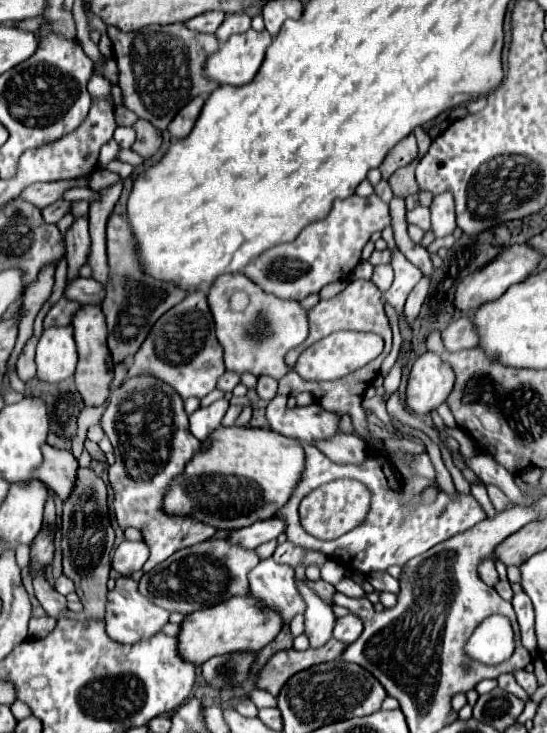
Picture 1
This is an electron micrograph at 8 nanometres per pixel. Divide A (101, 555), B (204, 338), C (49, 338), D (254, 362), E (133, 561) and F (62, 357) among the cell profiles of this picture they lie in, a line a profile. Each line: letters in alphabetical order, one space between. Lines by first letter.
A
B
C F
D
E

